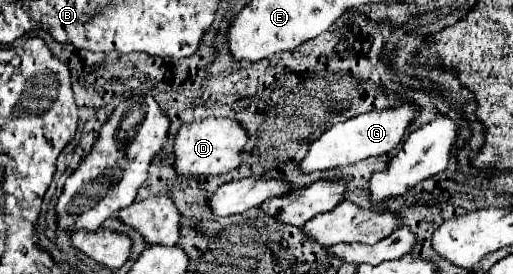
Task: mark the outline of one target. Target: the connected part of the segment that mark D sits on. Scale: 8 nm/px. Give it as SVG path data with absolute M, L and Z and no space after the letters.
M208 118L192 124L184 124L176 134L176 170L184 176L218 176L226 174L242 164L242 154L248 144L246 128L234 118Z

